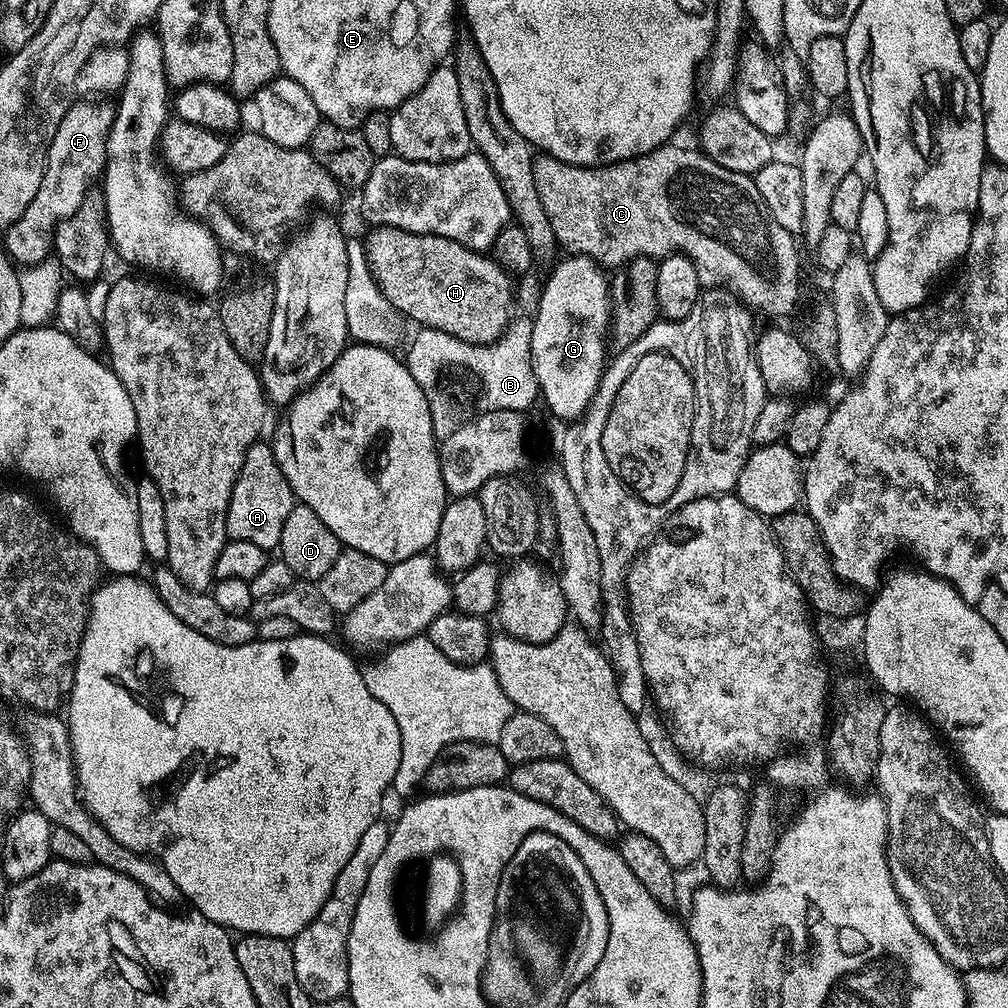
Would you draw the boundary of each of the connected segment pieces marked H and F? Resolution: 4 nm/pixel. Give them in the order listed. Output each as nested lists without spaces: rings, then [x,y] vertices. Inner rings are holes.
[[[385,224],[373,227],[368,237],[363,237],[364,254],[370,274],[382,290],[386,302],[397,313],[405,312],[416,326],[446,331],[472,344],[490,344],[503,334],[510,321],[513,277],[496,265],[491,255],[472,249],[441,236],[427,236],[391,228]]]
[[[76,102],[69,108],[66,118],[58,122],[54,138],[48,147],[46,166],[42,174],[42,186],[34,194],[34,202],[22,210],[8,231],[3,233],[3,251],[17,265],[27,266],[45,260],[54,248],[54,233],[57,224],[74,214],[81,205],[82,198],[91,185],[90,180],[99,177],[108,159],[108,135],[112,129],[112,119],[116,117],[115,107],[96,102]],[[84,103],[84,104],[80,104]]]

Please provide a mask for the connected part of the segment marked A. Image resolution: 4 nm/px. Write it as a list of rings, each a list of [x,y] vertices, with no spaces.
[[[271,443],[252,444],[250,450],[246,450],[246,458],[242,458],[242,470],[238,470],[238,478],[230,494],[230,506],[226,514],[229,540],[254,542],[254,546],[262,546],[265,550],[279,549],[282,526],[297,503],[290,482],[286,482],[286,474],[282,474],[282,466],[278,466],[274,458]]]

